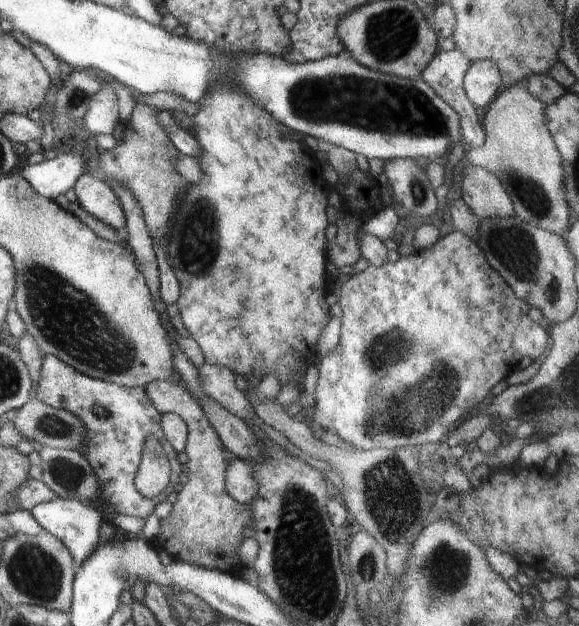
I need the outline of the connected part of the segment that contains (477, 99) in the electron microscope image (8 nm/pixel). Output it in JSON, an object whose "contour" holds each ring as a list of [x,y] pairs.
{"contour":[[[493,60],[472,61],[465,78],[463,88],[469,102],[477,108],[489,106],[501,88],[502,80],[499,68]]]}

